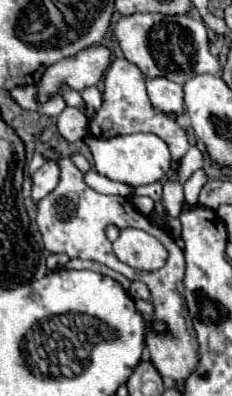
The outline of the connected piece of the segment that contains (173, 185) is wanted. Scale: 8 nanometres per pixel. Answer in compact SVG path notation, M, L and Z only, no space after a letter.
M173 172L163 184L163 204L171 218L177 218L183 202L183 184L177 180L177 172Z

